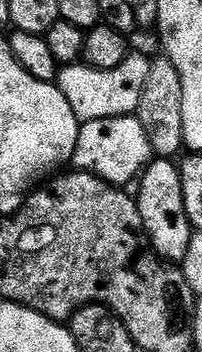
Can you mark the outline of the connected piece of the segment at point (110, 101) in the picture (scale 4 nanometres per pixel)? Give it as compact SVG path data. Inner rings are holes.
M137 52L130 53L123 64L119 64L119 68L110 70L91 68L84 64L65 64L60 67L56 85L60 86L63 96L67 96L67 104L71 104L78 122L82 124L104 118L128 118L136 115L139 108L150 65L150 59L145 59Z

